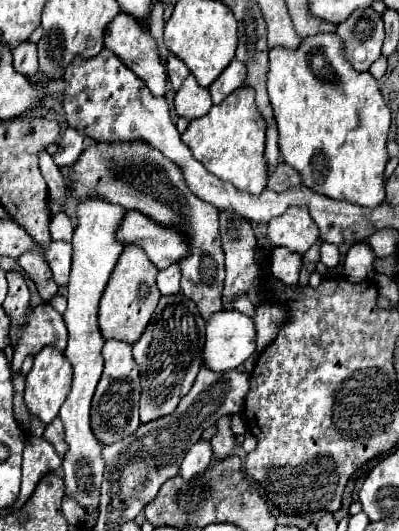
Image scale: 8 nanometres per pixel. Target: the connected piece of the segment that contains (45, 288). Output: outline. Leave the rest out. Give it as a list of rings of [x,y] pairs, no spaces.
[[[43,250],[25,252],[19,258],[19,264],[27,272],[27,276],[35,282],[35,286],[37,286],[37,290],[39,290],[39,294],[41,294],[41,298],[43,298],[45,304],[59,294],[59,286],[55,284],[53,276],[51,276],[51,270],[49,270],[49,266],[45,262]]]

